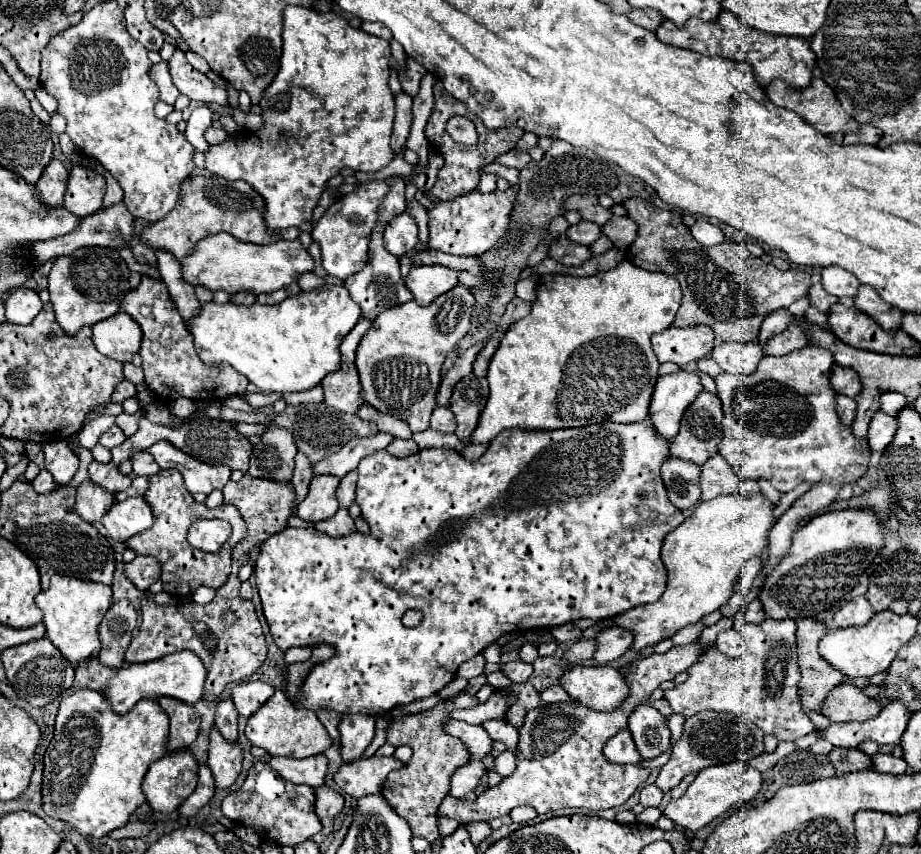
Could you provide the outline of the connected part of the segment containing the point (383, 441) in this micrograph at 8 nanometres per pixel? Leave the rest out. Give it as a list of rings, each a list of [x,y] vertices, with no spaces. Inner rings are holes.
[[[378,432],[378,434],[366,436],[366,438],[352,438],[346,446],[342,446],[342,450],[338,450],[338,452],[326,456],[322,462],[314,464],[312,470],[314,470],[314,474],[332,474],[336,478],[344,478],[350,470],[358,468],[358,462],[366,454],[386,448],[392,440],[394,440],[394,436],[386,434],[386,432]]]

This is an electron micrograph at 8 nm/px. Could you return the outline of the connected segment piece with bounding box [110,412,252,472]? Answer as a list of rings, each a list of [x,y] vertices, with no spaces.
[[[144,412],[138,418],[138,432],[134,436],[126,438],[120,446],[112,448],[112,460],[110,462],[114,466],[120,466],[124,460],[132,458],[134,450],[146,450],[148,446],[152,446],[158,440],[172,442],[176,448],[180,448],[182,452],[194,456],[196,460],[202,460],[202,462],[208,462],[208,464],[224,464],[224,466],[228,466],[232,470],[242,470],[242,472],[248,470],[252,444],[244,434],[240,434],[236,430],[234,424],[230,424],[226,420],[220,420],[220,418],[196,418],[196,420],[188,422],[188,424],[184,424],[182,428],[174,430],[174,428],[168,428],[168,426],[160,426],[160,424],[150,422]]]

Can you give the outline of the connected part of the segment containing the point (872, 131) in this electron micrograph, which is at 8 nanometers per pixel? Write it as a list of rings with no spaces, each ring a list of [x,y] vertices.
[[[860,126],[858,132],[850,132],[844,136],[844,144],[872,144],[876,146],[882,140],[882,130],[874,126]]]

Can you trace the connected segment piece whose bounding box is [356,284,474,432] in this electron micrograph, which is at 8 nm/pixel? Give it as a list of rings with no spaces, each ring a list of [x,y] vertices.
[[[462,284],[438,296],[430,306],[422,308],[414,300],[384,310],[372,328],[360,340],[356,350],[356,368],[360,374],[362,398],[378,412],[408,422],[412,432],[428,428],[434,410],[434,394],[440,384],[440,368],[446,354],[470,330],[470,312],[474,296]]]

